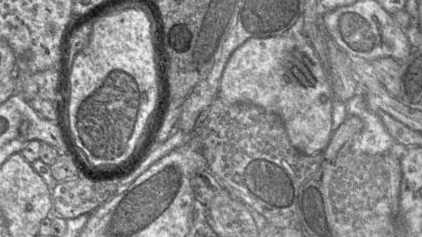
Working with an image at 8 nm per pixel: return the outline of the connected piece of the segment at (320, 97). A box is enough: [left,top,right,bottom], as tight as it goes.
[218,36,333,156]

